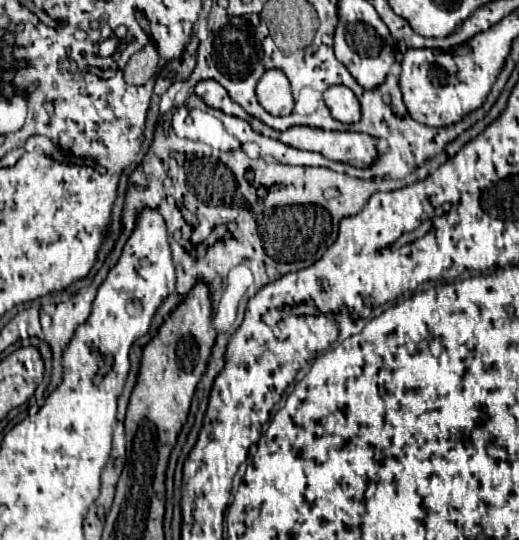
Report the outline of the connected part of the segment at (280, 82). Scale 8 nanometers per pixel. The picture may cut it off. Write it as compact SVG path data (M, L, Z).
M269 69L257 85L257 97L261 107L277 117L289 115L293 111L293 97L291 97L291 85L283 71Z

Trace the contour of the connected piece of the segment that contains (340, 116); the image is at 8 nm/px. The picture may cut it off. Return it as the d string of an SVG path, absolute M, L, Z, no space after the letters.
M335 85L323 93L323 99L331 111L331 115L341 121L341 123L357 123L361 113L359 113L359 101L351 89L343 85Z

